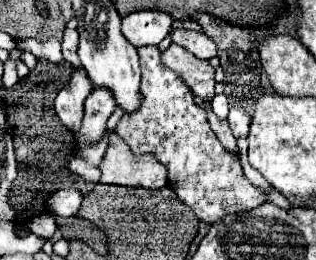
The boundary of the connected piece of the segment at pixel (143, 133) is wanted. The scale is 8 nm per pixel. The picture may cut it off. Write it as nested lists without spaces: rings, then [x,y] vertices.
[[[140,47],[138,55],[140,55],[140,65],[142,65],[140,91],[144,93],[144,103],[138,111],[126,113],[118,121],[114,133],[120,135],[136,155],[142,155],[142,153],[158,155],[158,161],[164,163],[168,169],[168,185],[176,191],[178,199],[182,199],[186,205],[190,205],[194,209],[194,213],[200,221],[216,223],[230,213],[242,213],[242,211],[250,211],[250,209],[262,205],[266,201],[266,195],[258,187],[248,183],[248,179],[242,173],[240,161],[222,147],[222,143],[218,141],[216,133],[212,131],[212,127],[208,123],[206,111],[196,105],[194,93],[182,83],[182,79],[178,79],[178,75],[174,71],[170,71],[168,67],[162,65],[160,49],[158,47]]]

